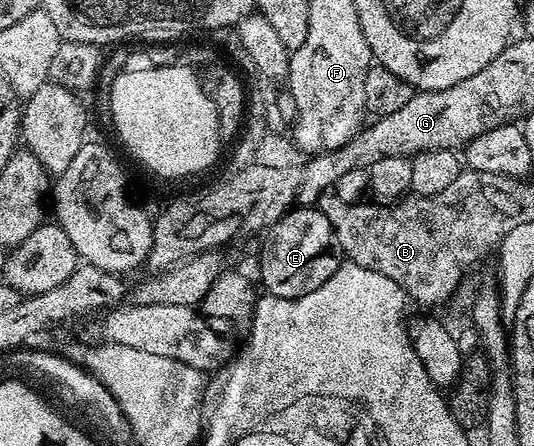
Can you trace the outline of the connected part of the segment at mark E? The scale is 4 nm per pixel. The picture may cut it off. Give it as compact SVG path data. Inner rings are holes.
M299 206L281 216L266 231L267 239L263 247L257 250L259 259L259 279L262 289L273 296L282 298L300 298L313 288L321 288L333 272L342 266L345 259L339 247L333 224L315 206Z

